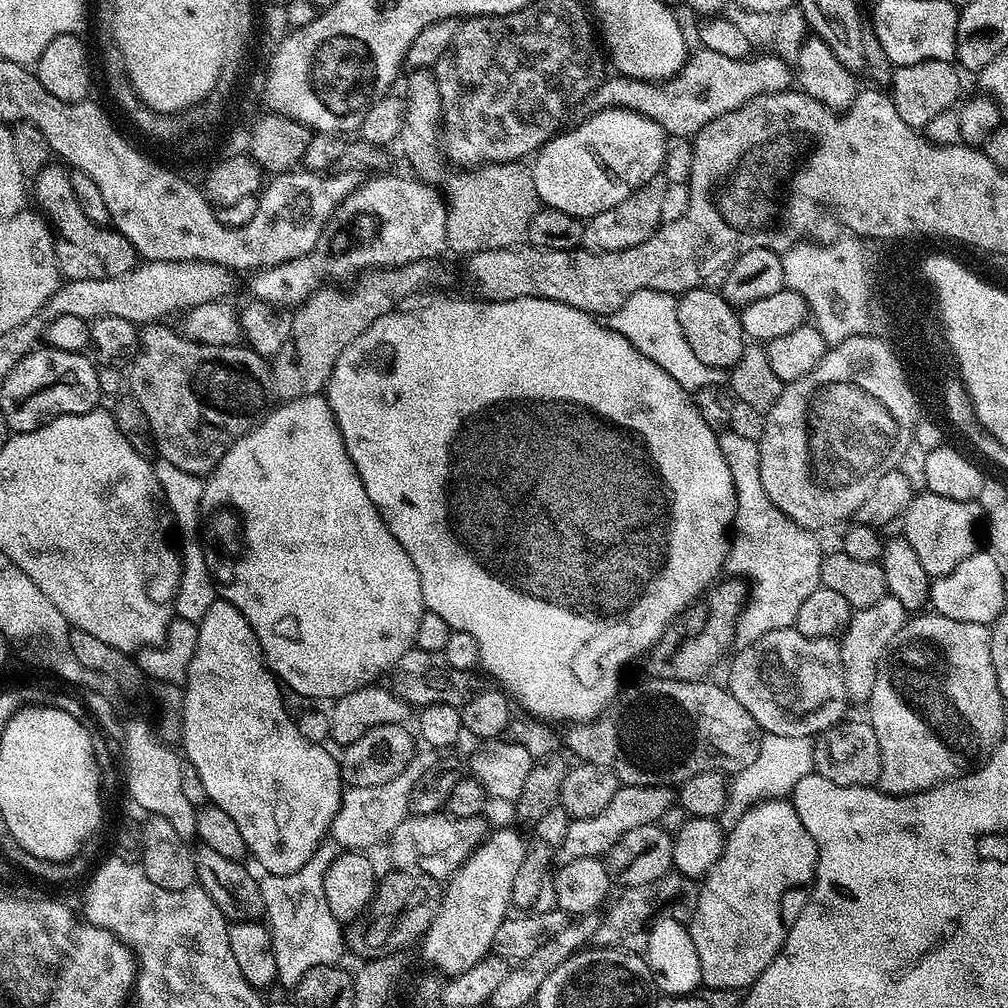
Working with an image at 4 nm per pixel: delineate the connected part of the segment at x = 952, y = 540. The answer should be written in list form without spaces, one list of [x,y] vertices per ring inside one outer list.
[[[927,490],[913,495],[902,517],[902,534],[910,546],[914,546],[914,554],[918,554],[918,562],[922,562],[922,570],[926,570],[929,578],[950,574],[958,562],[970,558],[970,554],[977,551],[976,527],[982,524],[980,506],[974,500],[942,498]]]

